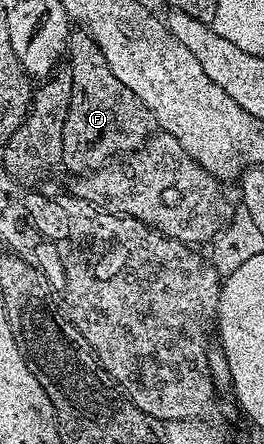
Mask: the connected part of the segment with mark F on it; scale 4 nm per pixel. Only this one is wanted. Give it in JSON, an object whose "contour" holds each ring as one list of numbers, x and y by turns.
{"contour":[[79,28,70,35,65,58,71,61,71,99,63,125,67,163,77,170,88,169,93,173,116,156,126,156,146,146,148,138,157,130,153,112,113,76,113,68,109,68,105,56,101,56,101,48,97,48,86,30]]}

